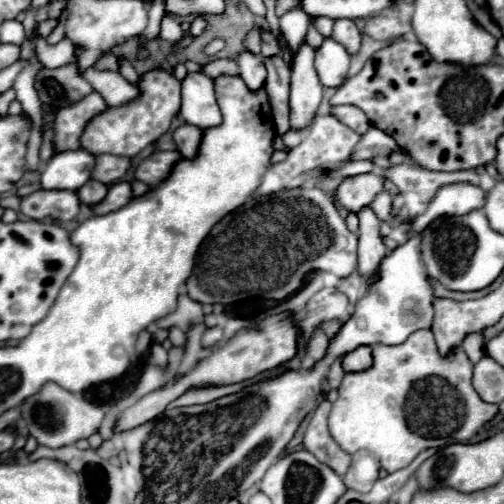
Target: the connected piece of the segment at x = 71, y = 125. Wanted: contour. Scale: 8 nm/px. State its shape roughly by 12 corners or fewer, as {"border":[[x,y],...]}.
{"border":[[98,92],[56,112],[56,152],[80,148],[88,120],[106,108]]}

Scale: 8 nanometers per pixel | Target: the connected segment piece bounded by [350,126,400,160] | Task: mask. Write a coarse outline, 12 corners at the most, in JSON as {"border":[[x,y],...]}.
{"border":[[370,126],[350,160],[390,156],[400,150],[386,132]]}

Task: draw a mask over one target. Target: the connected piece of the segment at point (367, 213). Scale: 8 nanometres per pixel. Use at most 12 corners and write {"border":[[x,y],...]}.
{"border":[[370,206],[358,212],[358,272],[372,280],[386,256],[380,220]]}

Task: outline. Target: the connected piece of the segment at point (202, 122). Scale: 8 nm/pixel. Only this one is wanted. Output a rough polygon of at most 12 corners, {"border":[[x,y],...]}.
{"border":[[188,72],[180,116],[198,128],[222,122],[212,78]]}

